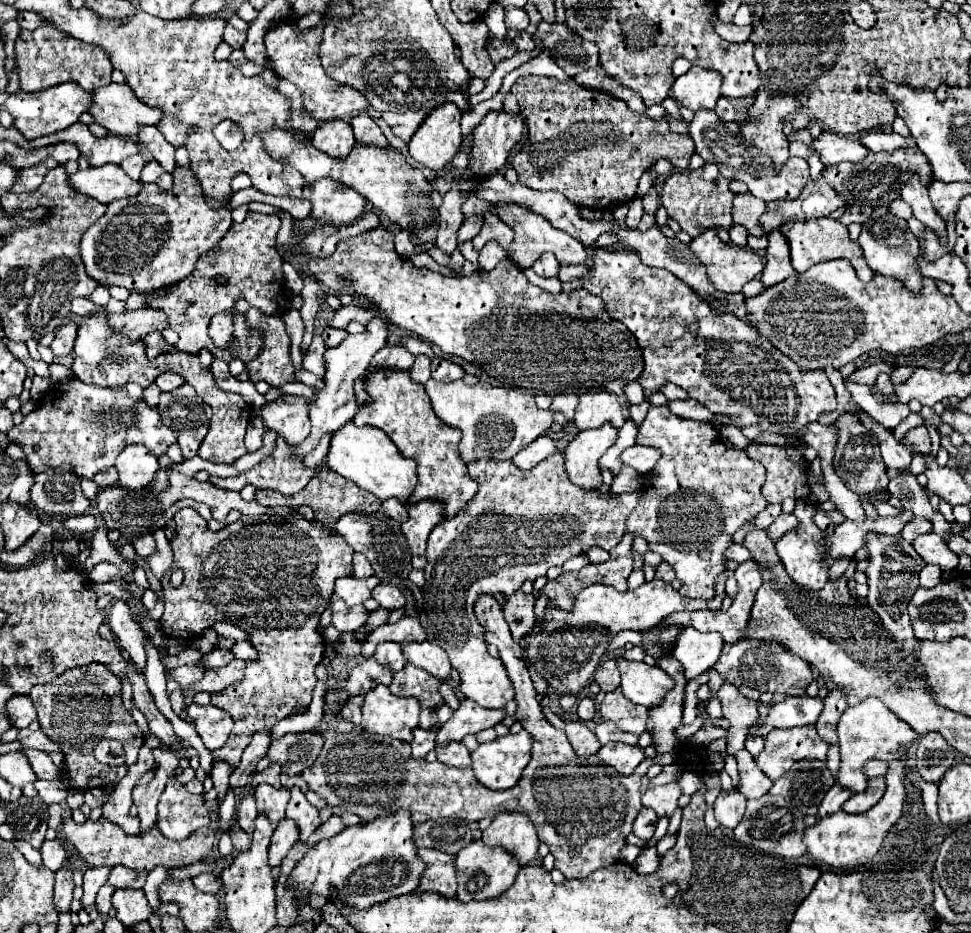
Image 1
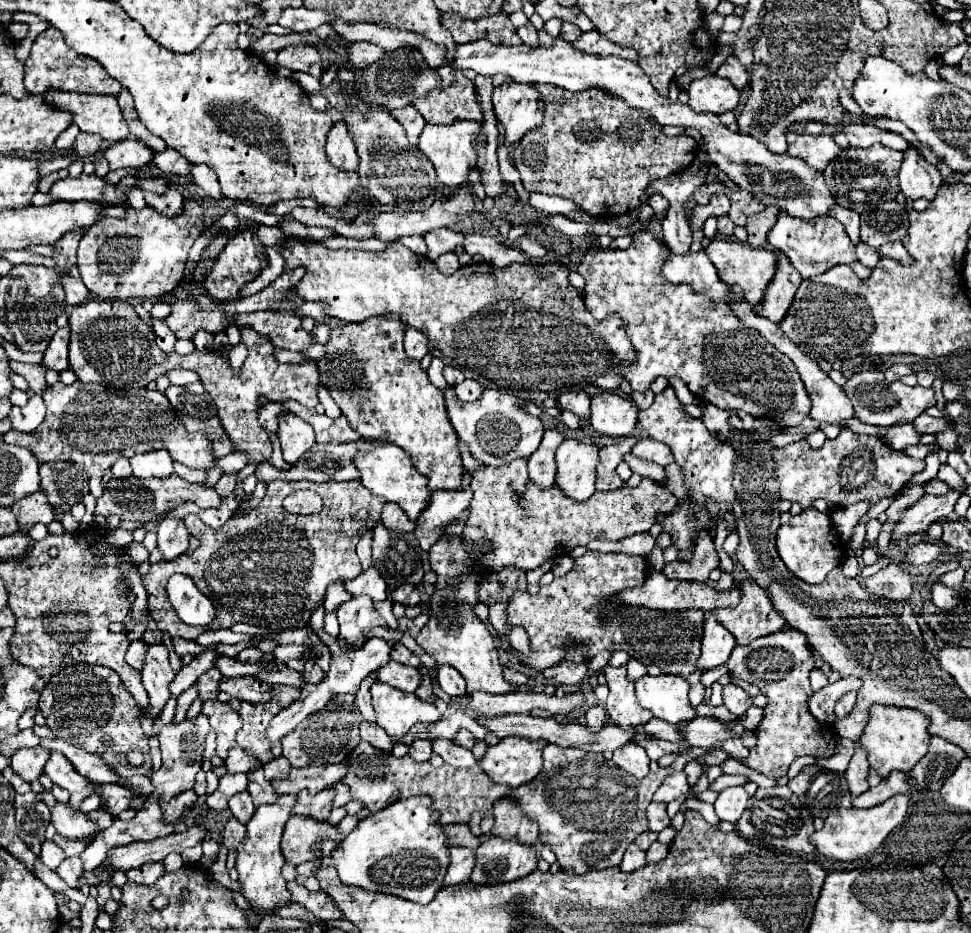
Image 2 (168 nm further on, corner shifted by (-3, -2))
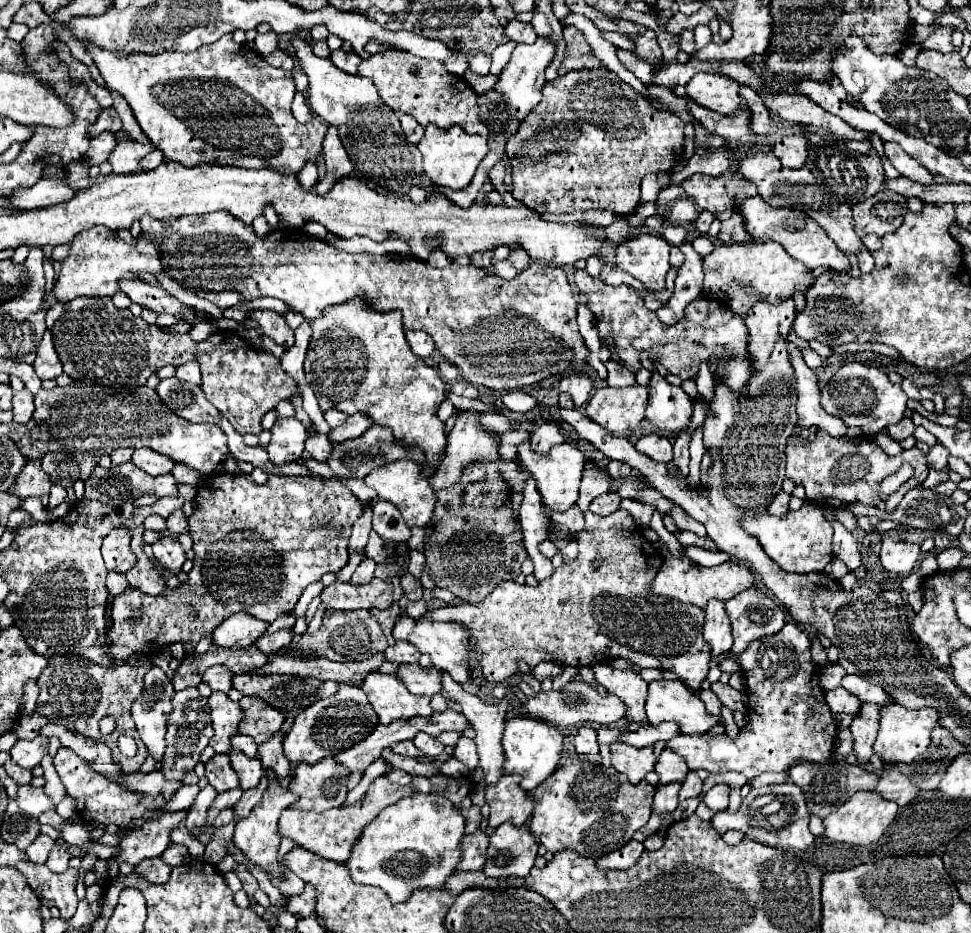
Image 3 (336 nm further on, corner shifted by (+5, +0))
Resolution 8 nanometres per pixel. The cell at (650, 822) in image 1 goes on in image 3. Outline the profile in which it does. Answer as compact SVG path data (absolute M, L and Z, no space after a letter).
M679 780L679 782L669 782L669 784L665 784L663 788L657 788L655 798L653 798L653 802L655 802L655 804L653 804L653 812L655 812L655 814L673 812L673 810L677 808L677 804L679 804L677 794L679 794L681 786L683 786L683 780Z

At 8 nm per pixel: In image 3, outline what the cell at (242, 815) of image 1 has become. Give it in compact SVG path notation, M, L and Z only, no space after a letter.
M217 754L217 756L213 756L213 758L205 764L205 776L207 776L209 784L211 784L217 792L225 792L225 790L231 790L231 788L237 788L237 786L239 786L239 778L237 778L237 774L233 772L227 754Z

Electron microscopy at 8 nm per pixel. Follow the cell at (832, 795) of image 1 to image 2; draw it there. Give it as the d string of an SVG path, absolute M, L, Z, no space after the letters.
M857 750L845 770L845 780L849 782L851 796L859 796L869 788L867 772L869 772L869 764L865 762L865 754L861 754L861 750Z

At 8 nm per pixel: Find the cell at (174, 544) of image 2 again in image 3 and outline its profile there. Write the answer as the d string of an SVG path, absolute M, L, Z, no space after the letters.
M175 510L169 518L167 518L167 530L173 534L181 534L187 530L187 516L183 514L183 510Z

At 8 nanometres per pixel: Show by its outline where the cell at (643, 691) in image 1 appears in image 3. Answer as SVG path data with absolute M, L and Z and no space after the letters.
M673 680L651 682L645 710L647 710L647 720L651 726L659 726L661 722L675 722L679 726L681 734L705 734L713 726L719 724L717 716L709 714L705 704L701 704L699 696L695 692L691 692L689 688L685 688L685 684L681 684L677 680L675 682Z

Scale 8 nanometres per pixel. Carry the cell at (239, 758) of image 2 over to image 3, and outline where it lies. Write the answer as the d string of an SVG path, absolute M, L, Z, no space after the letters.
M237 732L237 734L233 736L233 740L231 740L231 746L237 748L237 750L241 750L241 752L245 752L245 754L251 756L251 758L257 756L257 744L255 744L255 740L249 738L249 736L245 736L245 734L239 734L239 732Z

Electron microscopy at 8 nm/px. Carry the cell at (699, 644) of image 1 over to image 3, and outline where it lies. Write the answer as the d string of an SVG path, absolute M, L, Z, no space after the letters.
M709 600L705 612L707 614L705 614L703 636L705 636L705 642L713 648L713 656L719 656L733 646L729 616L721 600Z

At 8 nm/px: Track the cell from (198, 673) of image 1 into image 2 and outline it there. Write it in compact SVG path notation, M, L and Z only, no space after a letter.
M211 668L205 674L201 674L197 678L197 682L195 682L199 698L201 700L213 700L217 696L217 692L219 692L219 688L217 688L219 680L221 680L221 672L217 668Z

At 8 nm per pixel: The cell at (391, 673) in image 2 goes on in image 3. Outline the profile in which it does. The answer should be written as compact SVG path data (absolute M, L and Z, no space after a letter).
M401 664L399 668L401 680L405 680L405 686L413 694L423 694L423 696L433 696L441 692L441 670L429 666L421 668L419 664Z

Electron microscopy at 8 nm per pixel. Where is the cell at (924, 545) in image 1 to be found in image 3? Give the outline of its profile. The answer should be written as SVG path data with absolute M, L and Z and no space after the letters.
M883 536L881 540L881 566L891 572L891 574L909 574L917 560L921 558L921 548L919 544L909 544L909 542L897 542L891 540L889 536Z

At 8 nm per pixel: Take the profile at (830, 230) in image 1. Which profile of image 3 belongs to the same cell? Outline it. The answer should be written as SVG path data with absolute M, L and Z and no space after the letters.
M753 196L753 198L743 200L743 204L739 206L739 214L745 220L745 230L755 240L779 242L791 258L803 262L807 268L815 270L819 266L829 266L829 268L843 272L843 274L847 274L851 270L847 256L833 244L833 240L823 232L823 228L813 218L803 214L801 210L797 210L797 208L773 208L761 196Z

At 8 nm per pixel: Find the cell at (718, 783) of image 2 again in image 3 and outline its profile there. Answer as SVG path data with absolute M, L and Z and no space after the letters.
M765 772L758 776L757 778L748 781L748 783L752 788L760 788L772 784L785 783L788 781L788 778L789 774L785 772L781 773Z

